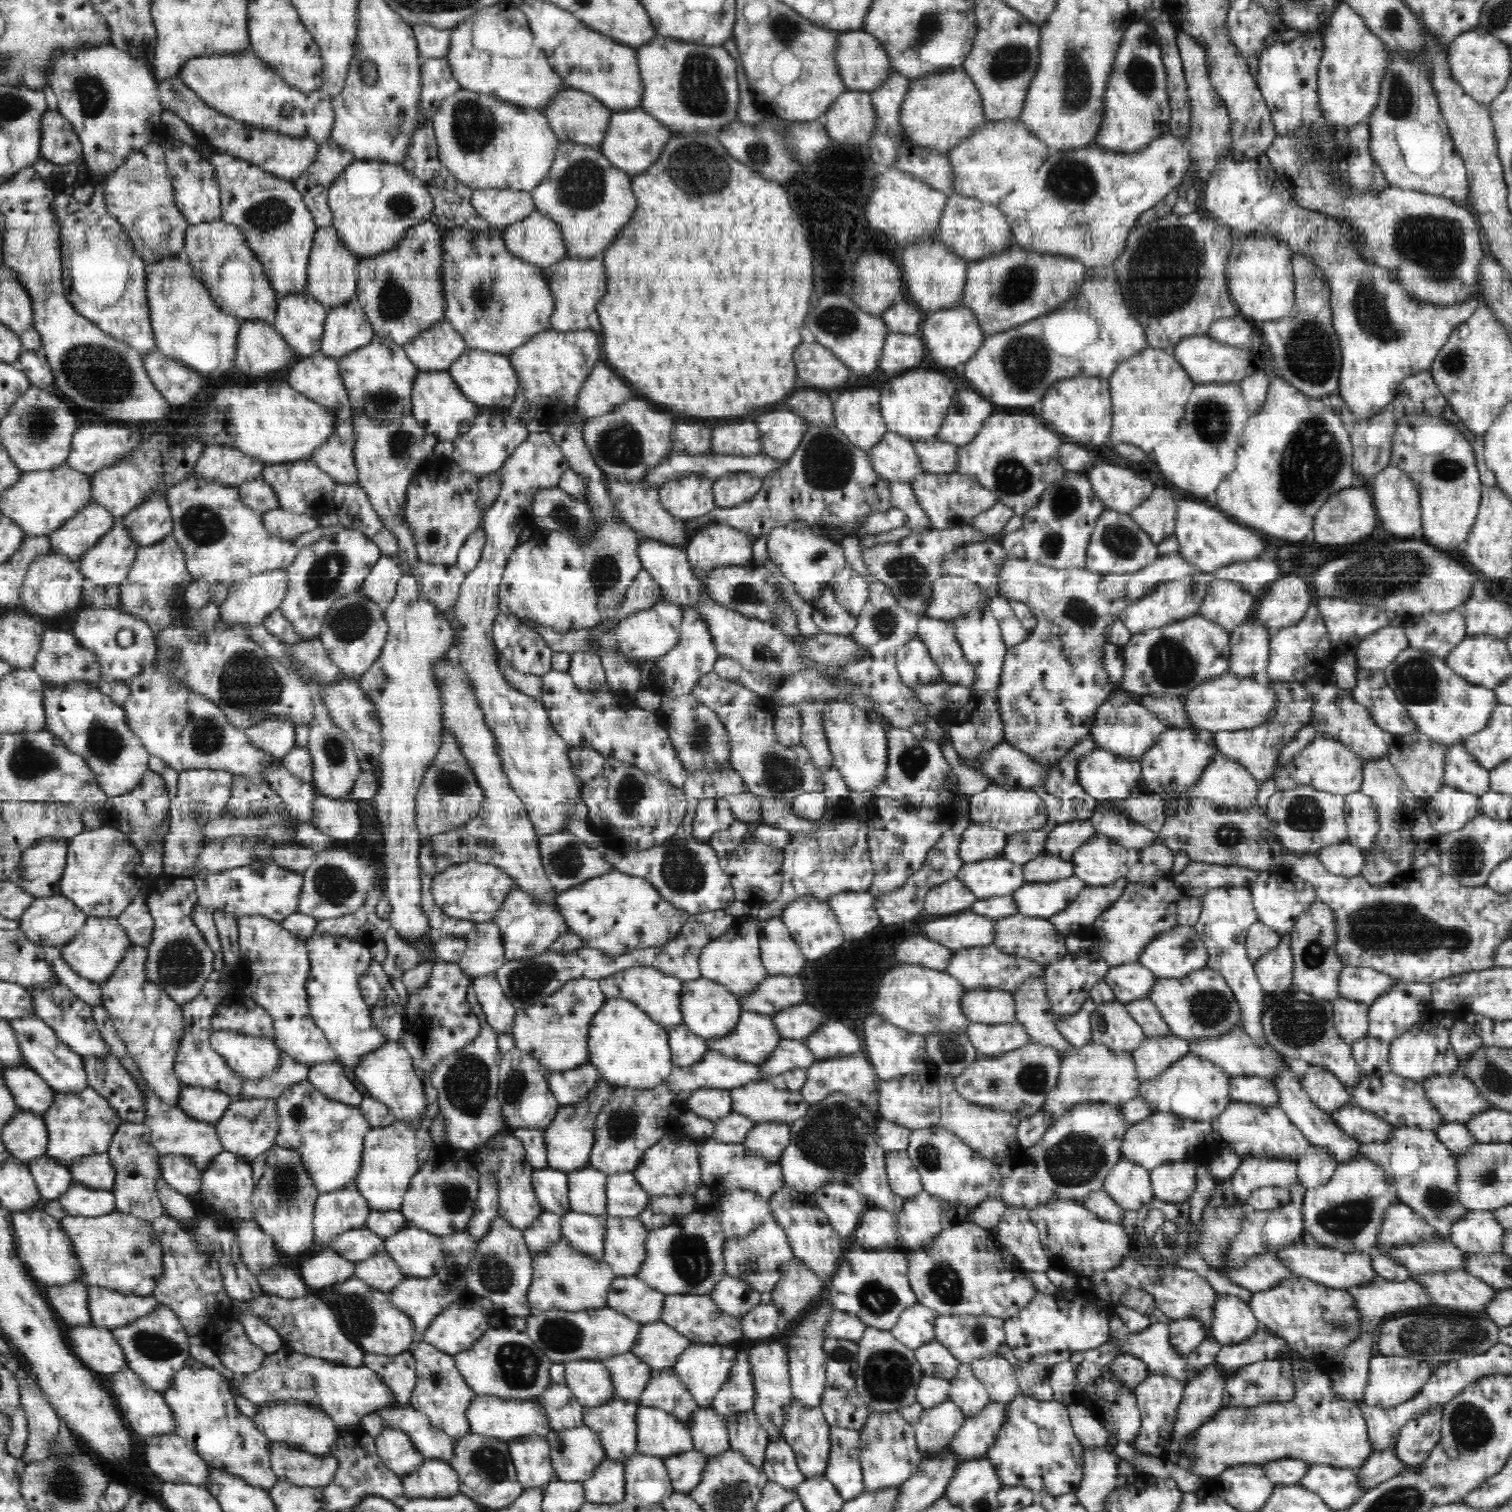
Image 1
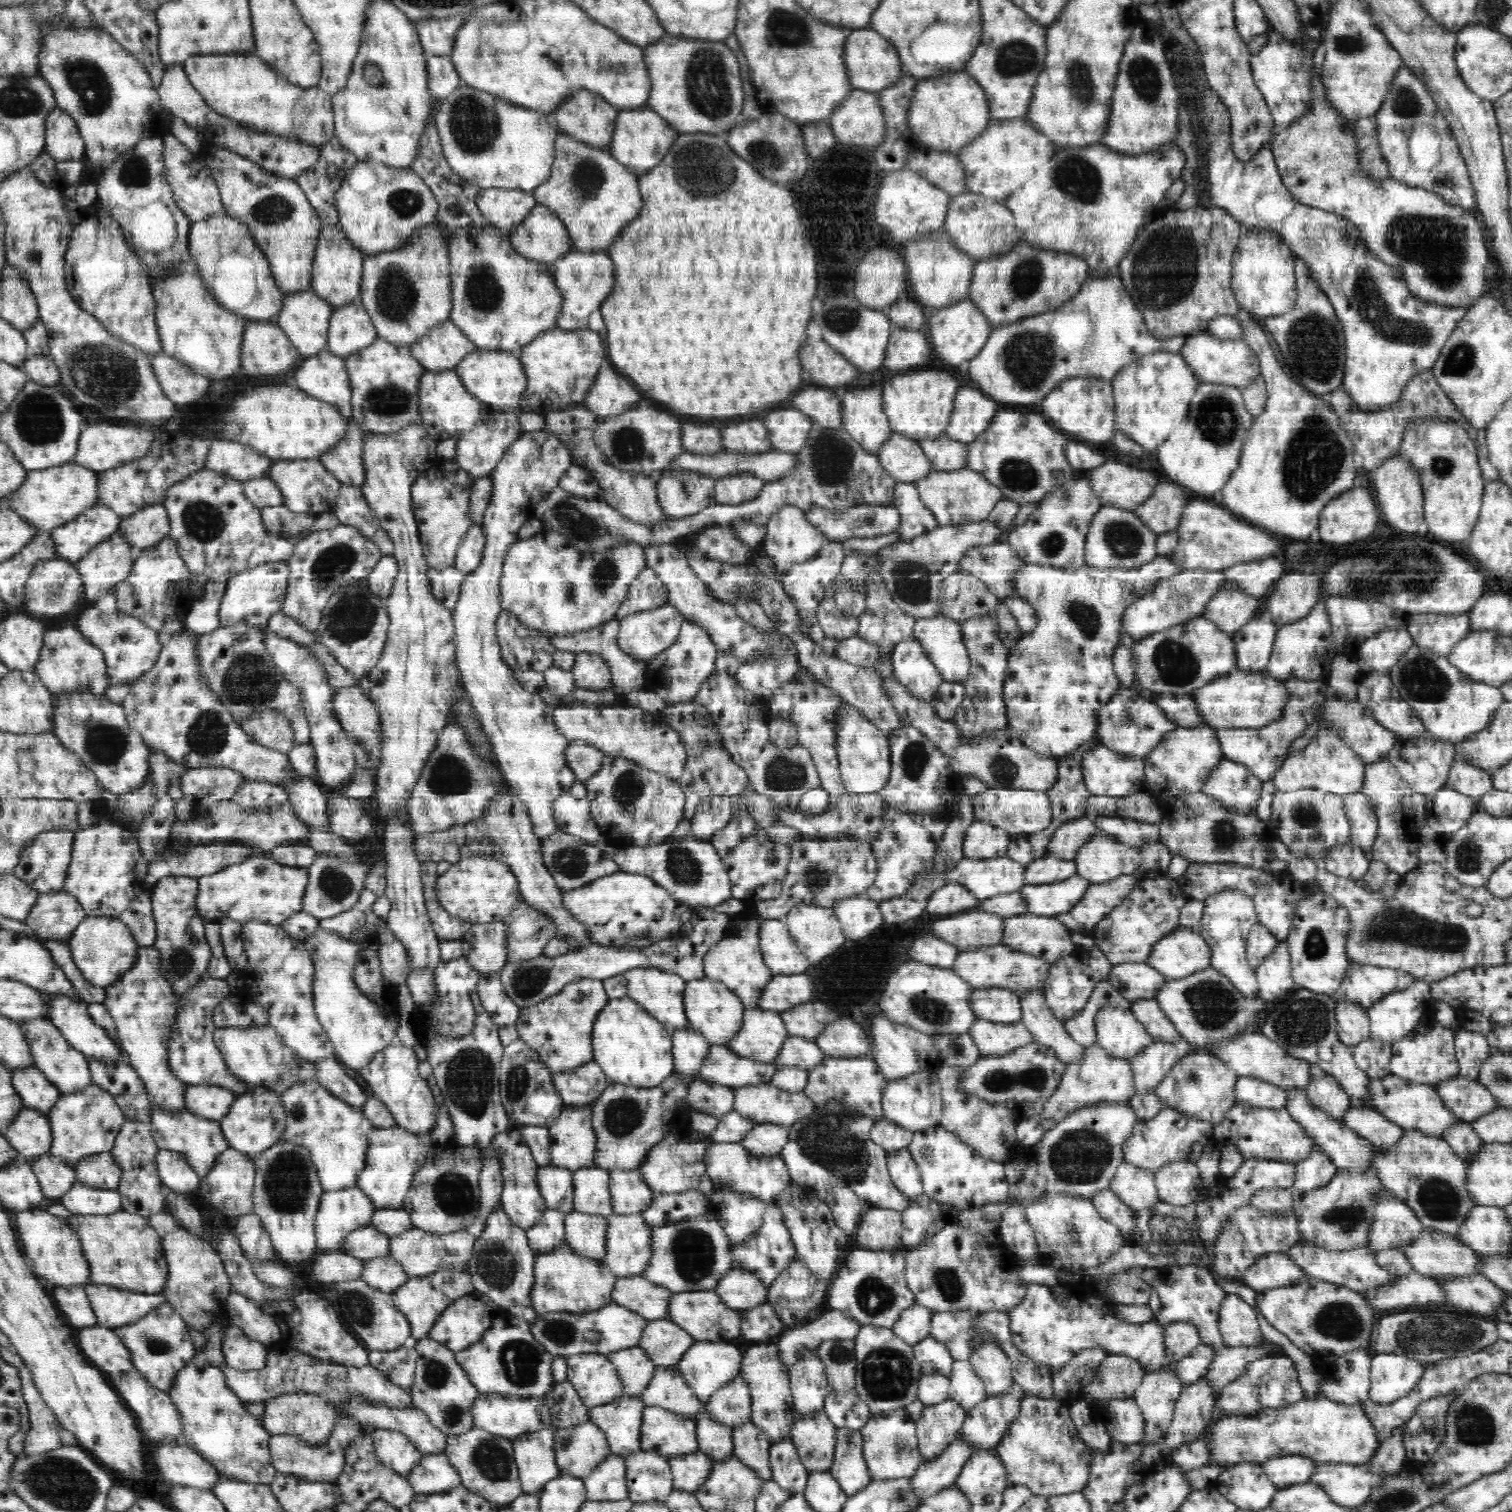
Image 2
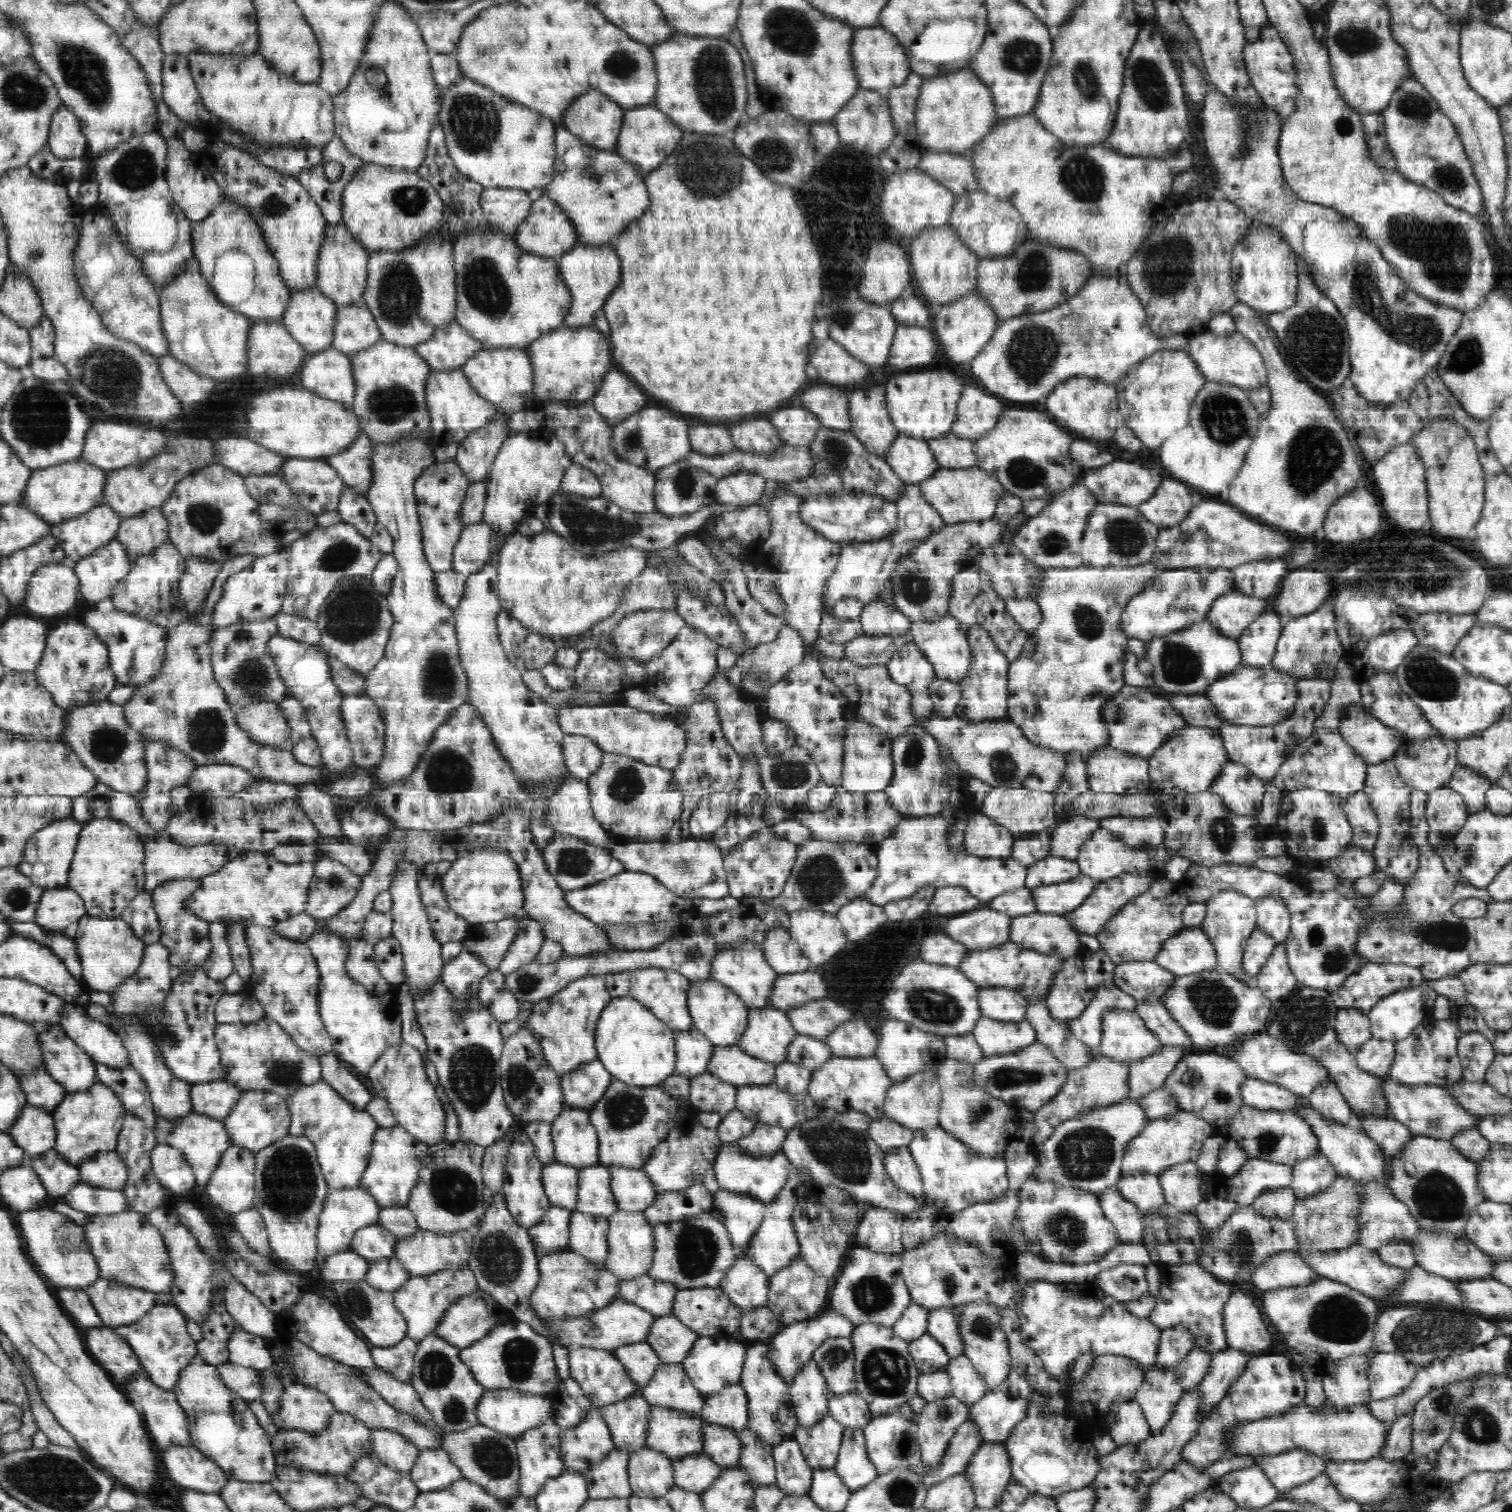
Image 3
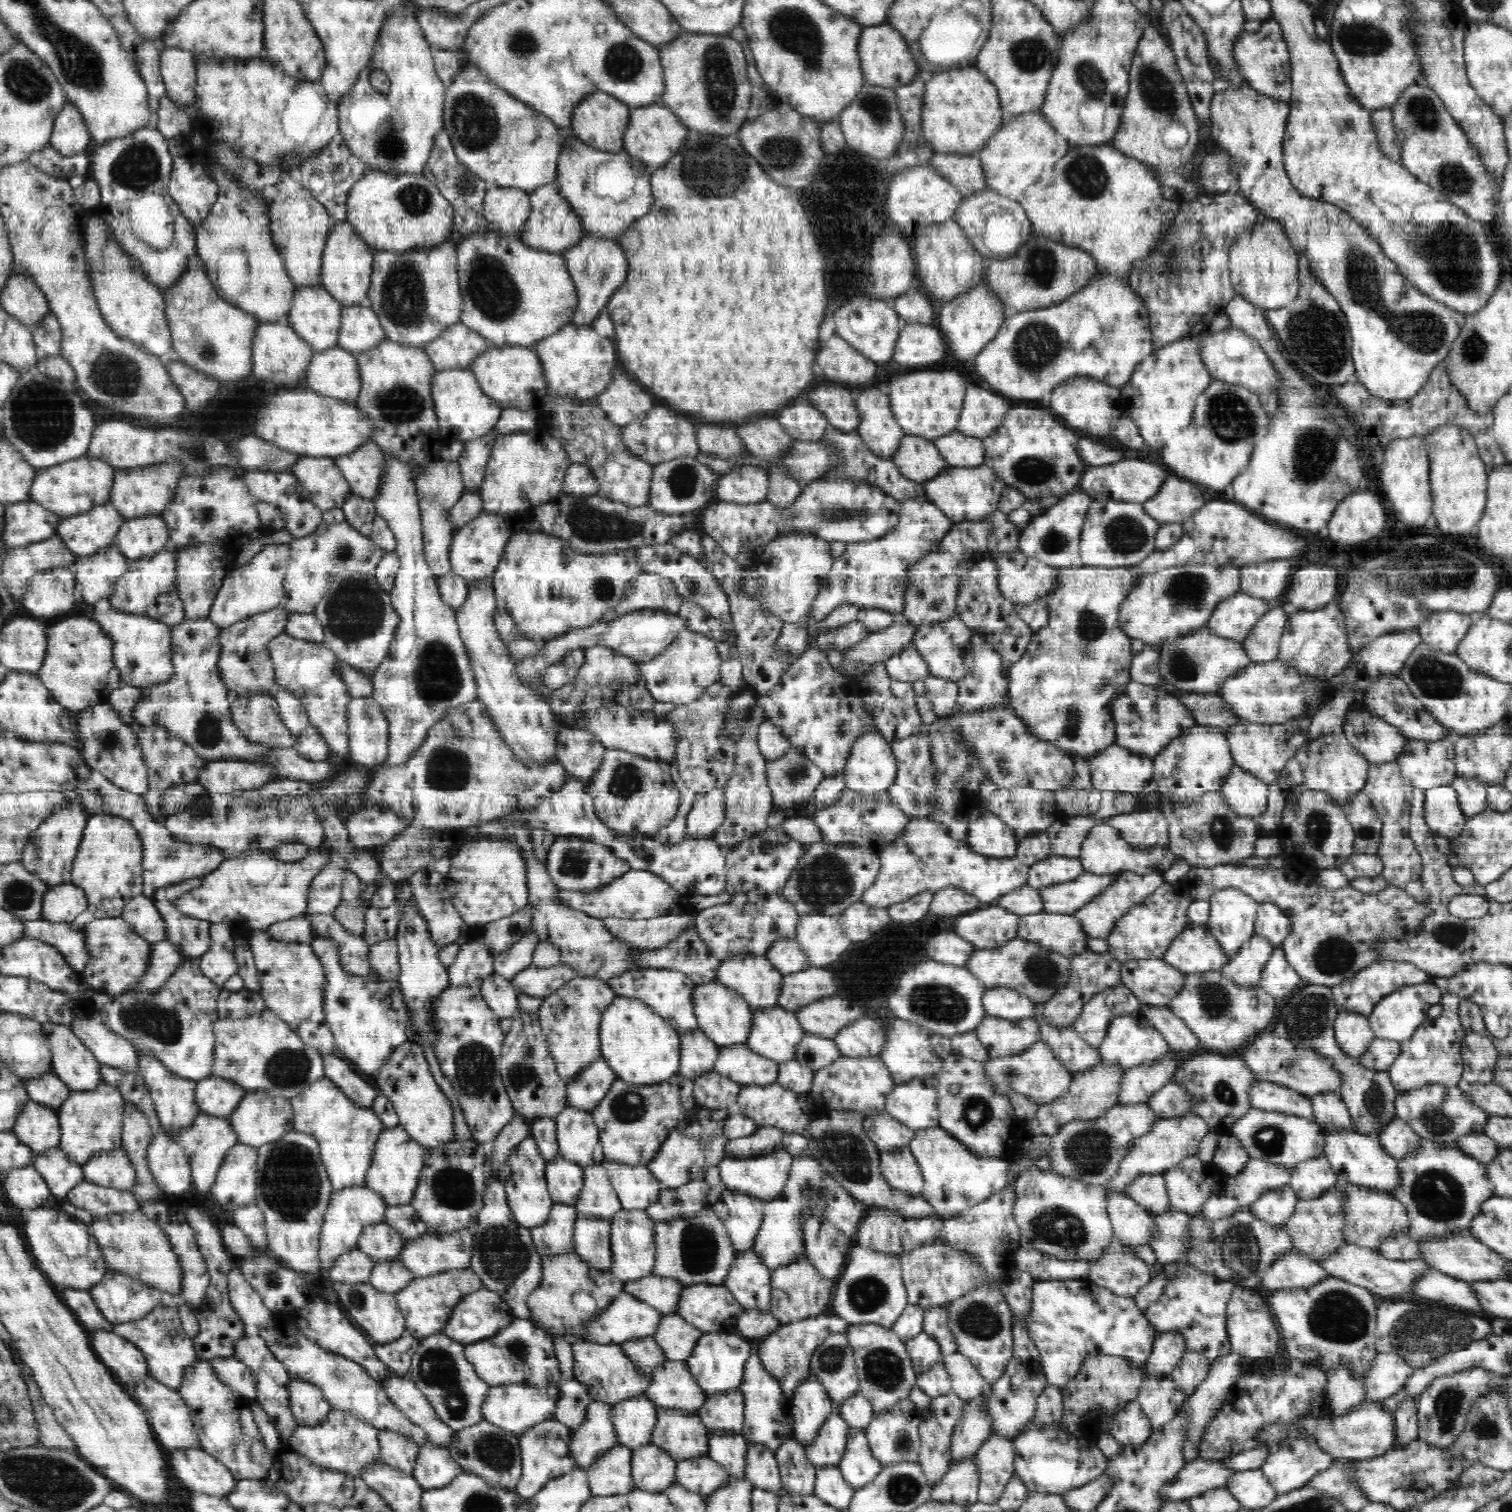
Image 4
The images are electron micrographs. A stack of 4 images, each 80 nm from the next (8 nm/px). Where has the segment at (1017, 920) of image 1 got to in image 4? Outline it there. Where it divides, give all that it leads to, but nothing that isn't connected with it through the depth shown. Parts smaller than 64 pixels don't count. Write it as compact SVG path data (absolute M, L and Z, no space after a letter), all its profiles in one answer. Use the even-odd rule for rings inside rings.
M1037 912L1019 918L1017 937L1073 957L1087 948L1088 935L1071 914Z

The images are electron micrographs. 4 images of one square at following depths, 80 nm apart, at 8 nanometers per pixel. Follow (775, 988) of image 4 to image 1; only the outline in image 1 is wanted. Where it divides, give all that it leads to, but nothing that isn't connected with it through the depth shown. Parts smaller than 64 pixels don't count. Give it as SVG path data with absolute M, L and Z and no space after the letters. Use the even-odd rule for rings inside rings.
M752 916L736 918L722 936L706 944L699 956L701 977L723 984L738 998L750 996L754 988L769 975L761 961L758 925L759 919Z

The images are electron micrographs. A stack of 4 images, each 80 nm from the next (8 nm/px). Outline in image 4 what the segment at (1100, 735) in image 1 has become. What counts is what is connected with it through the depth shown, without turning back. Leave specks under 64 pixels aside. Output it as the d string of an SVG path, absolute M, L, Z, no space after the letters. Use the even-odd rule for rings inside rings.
M1130 681L1126 688L1110 703L1108 710L1113 716L1115 744L1134 754L1153 759L1172 739L1188 732L1195 720L1174 691L1158 685Z

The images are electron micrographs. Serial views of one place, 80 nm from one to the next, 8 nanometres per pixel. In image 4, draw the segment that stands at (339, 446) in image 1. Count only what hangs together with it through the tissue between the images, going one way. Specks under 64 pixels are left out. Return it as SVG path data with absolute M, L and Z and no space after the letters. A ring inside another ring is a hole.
M366 441L361 447L347 455L333 459L342 471L354 495L364 499L375 499L385 475L385 456L374 441Z

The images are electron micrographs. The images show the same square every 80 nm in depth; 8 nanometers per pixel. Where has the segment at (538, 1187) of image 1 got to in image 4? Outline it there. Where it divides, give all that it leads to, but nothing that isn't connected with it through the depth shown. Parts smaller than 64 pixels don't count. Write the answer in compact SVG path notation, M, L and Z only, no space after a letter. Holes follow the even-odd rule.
M557 1155L545 1166L547 1189L554 1203L575 1205L583 1187L583 1167Z

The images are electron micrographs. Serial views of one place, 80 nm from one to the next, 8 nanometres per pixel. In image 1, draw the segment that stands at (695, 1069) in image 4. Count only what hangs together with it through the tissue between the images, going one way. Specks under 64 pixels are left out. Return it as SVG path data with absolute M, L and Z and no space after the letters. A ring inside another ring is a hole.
M684 1024L667 1029L674 1067L692 1068L708 1052L708 1040L694 1035Z

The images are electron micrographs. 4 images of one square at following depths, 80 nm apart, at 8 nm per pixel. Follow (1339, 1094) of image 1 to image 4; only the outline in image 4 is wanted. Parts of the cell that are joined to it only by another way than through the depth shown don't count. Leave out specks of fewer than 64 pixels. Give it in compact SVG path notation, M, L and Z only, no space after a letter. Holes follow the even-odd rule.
M1337 1091L1312 1095L1310 1099L1313 1106L1313 1116L1324 1135L1354 1130L1348 1107Z

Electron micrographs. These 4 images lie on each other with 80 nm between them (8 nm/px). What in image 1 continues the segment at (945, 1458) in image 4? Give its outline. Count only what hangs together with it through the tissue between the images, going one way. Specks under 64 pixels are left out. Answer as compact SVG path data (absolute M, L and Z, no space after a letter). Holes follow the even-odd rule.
M950 1399L932 1408L925 1409L920 1420L913 1426L916 1431L918 1450L922 1454L938 1454L945 1446L948 1446L948 1443L954 1438L954 1433L962 1426L964 1421L963 1412Z

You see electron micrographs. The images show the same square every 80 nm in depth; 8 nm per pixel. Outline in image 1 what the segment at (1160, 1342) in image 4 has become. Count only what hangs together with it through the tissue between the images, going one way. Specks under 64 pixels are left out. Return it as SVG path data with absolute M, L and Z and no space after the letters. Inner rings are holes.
M1183 1318L1169 1324L1170 1343L1176 1351L1188 1356L1203 1340L1206 1340L1206 1327L1200 1319Z

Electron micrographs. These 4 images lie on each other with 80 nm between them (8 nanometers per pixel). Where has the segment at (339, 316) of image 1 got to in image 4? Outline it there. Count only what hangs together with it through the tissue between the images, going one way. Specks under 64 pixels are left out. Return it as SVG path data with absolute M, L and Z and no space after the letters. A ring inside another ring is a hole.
M358 304L342 307L337 346L354 354L368 351L388 340L371 307Z

